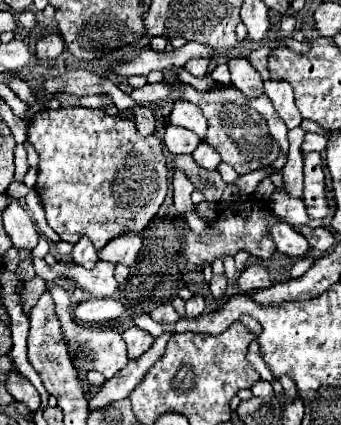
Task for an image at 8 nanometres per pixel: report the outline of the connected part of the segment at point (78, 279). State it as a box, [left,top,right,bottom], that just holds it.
[33,257,118,297]

